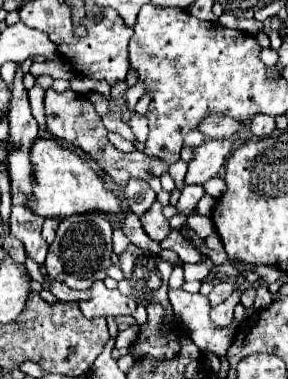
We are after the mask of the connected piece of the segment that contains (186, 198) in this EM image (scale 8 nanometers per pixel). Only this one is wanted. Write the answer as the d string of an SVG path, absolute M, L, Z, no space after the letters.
M185 185L183 193L179 197L179 203L177 203L177 213L179 215L193 215L197 201L203 197L203 193L205 193L205 189L199 185Z

